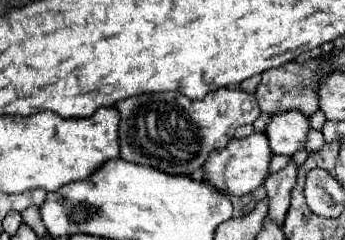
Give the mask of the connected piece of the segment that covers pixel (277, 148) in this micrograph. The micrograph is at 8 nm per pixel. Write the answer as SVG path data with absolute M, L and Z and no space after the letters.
M287 111L283 115L271 117L271 123L267 125L267 137L271 151L275 155L287 155L293 157L297 151L305 149L307 133L311 129L309 117L297 111Z

